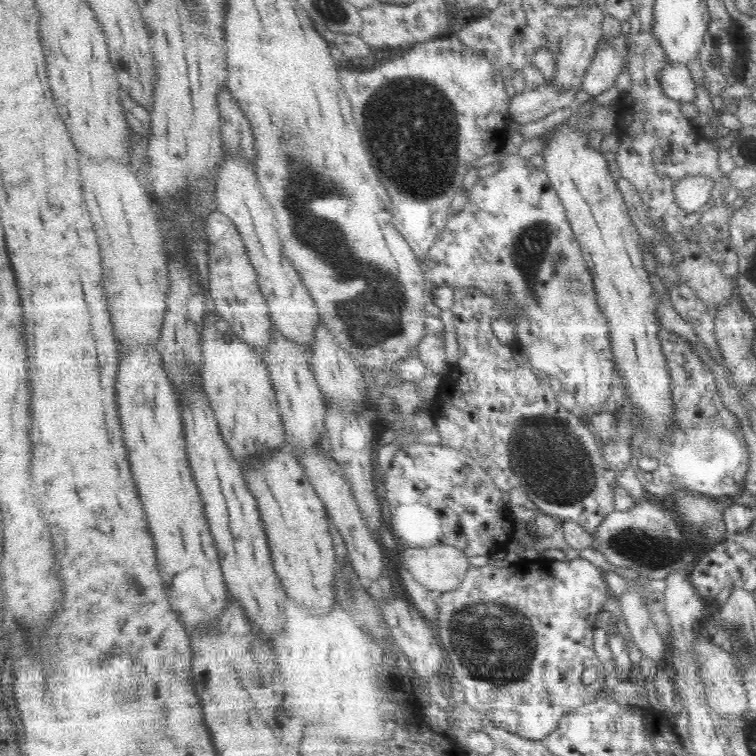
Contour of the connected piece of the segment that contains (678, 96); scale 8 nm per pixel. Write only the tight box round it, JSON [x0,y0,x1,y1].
[658,62,696,104]

